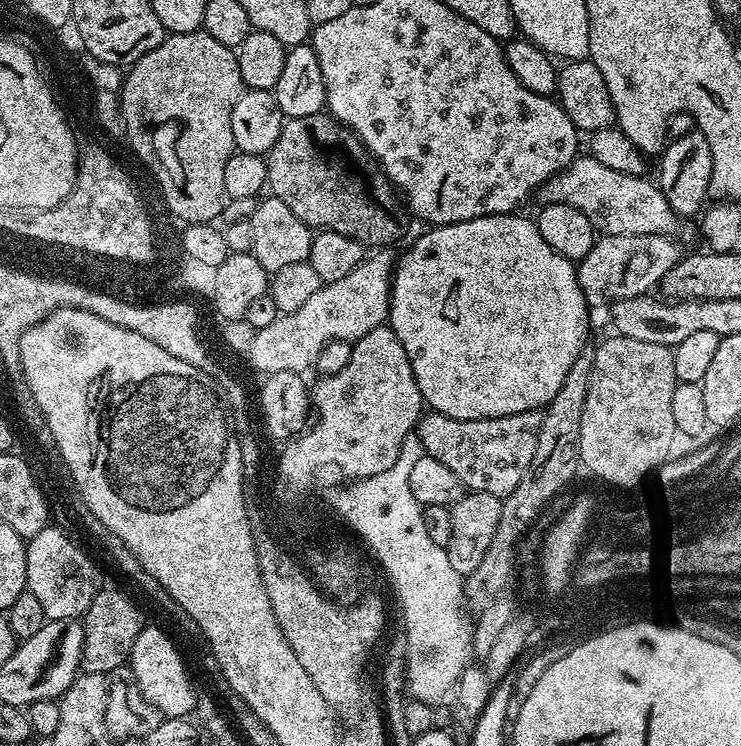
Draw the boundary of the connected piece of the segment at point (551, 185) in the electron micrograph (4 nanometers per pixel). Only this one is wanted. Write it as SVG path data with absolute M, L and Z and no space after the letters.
M591 154L581 155L579 158L573 160L572 164L568 168L563 168L561 172L557 172L555 176L552 176L541 188L538 189L538 197L540 196L539 203L541 205L546 204L569 204L574 206L578 210L582 210L582 214L586 214L586 218L590 218L593 228L597 233L603 235L662 235L667 236L675 233L676 223L678 223L678 217L676 211L670 206L670 202L662 194L662 190L652 181L648 181L648 178L644 176L631 176L630 174L622 174L618 170L610 170L610 166L602 166L602 162L595 160Z

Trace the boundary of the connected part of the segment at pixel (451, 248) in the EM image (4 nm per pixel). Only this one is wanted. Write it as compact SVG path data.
M524 214L483 216L466 222L429 227L424 230L428 232L422 233L405 250L404 257L395 261L390 326L410 358L410 366L414 370L414 378L418 382L418 390L425 405L433 412L441 412L444 416L459 420L484 420L488 416L509 416L543 409L554 398L554 394L558 394L566 374L570 374L570 366L574 366L574 358L578 358L578 354L586 346L587 340L584 339L588 336L590 307L579 288L577 265L550 247L529 217L527 220L520 215Z

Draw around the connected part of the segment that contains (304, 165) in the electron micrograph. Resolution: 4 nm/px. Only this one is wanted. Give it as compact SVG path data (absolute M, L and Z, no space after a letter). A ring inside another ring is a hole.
M326 112L303 118L285 119L282 132L265 157L269 191L279 198L311 229L330 231L354 238L368 248L388 248L404 232L403 207L396 208L398 192L374 163L361 140Z

